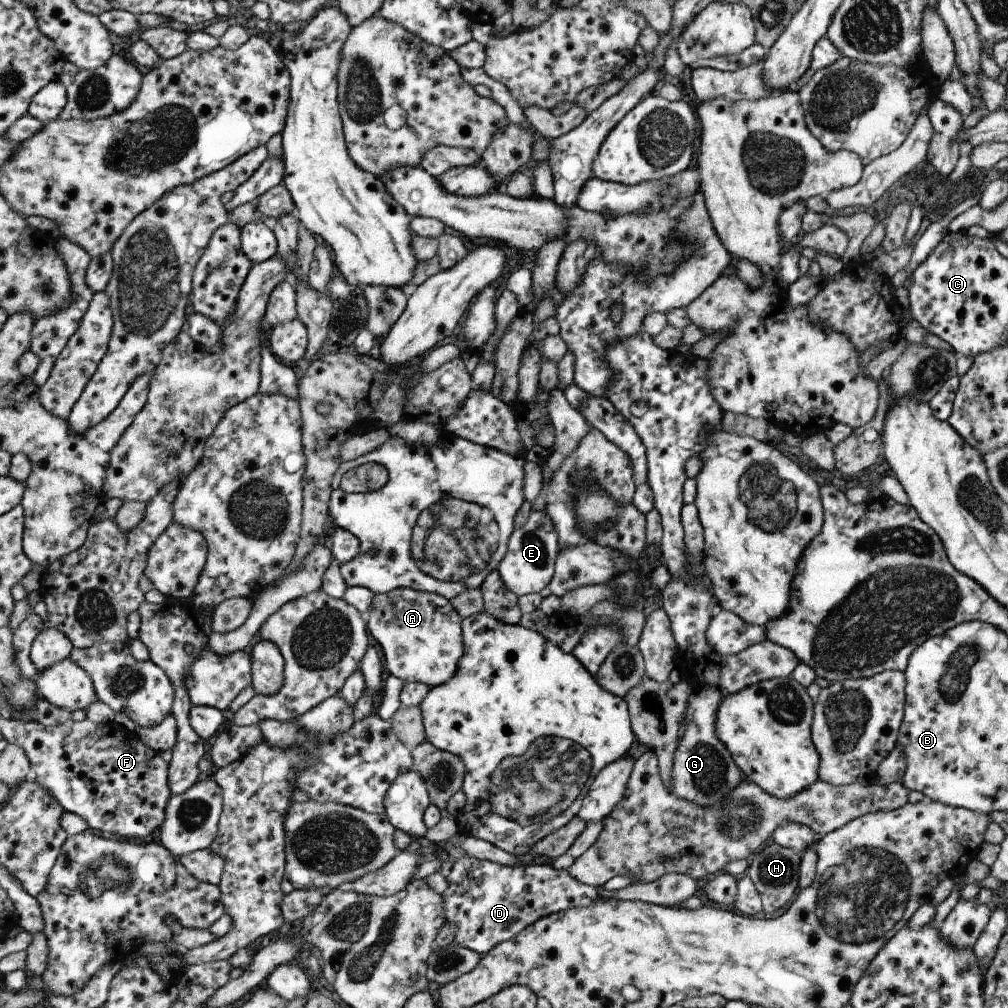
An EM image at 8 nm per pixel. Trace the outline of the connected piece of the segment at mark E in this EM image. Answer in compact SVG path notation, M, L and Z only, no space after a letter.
M532 510L525 524L521 528L514 528L509 535L505 554L496 568L505 588L520 597L538 593L548 586L559 549L557 539L555 529L545 512Z

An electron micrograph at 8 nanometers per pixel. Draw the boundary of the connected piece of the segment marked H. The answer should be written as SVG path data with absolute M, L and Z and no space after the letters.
M771 841L763 844L759 850L751 854L744 874L751 879L755 890L759 893L762 911L765 914L777 912L791 898L791 894L795 894L798 887L799 863L800 854Z

